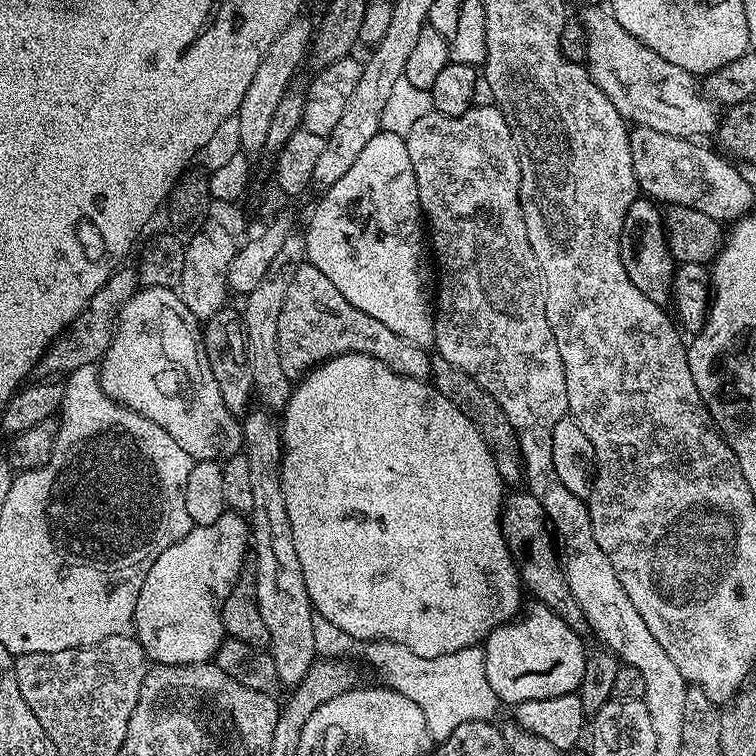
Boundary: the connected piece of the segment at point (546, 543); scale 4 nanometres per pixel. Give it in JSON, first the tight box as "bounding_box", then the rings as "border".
{"bounding_box":[500,490,586,633],"border":[[[526,490],[509,491],[505,495],[504,506],[500,509],[500,525],[512,561],[520,571],[521,585],[527,591],[529,588],[539,603],[557,612],[573,630],[583,633],[586,628],[584,615],[574,594],[570,594],[570,586],[566,586],[564,572],[560,569],[560,557],[556,551],[554,533],[546,518],[546,510],[542,510],[542,502],[538,502],[538,498],[534,498],[534,494]]]}

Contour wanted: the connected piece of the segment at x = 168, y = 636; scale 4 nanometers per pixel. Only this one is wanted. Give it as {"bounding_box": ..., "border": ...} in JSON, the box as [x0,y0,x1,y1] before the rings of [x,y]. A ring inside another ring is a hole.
{"bounding_box":[134,510,250,664],"border":[[[226,510],[218,522],[210,526],[193,526],[174,546],[166,546],[162,554],[150,566],[142,590],[138,590],[138,602],[134,610],[134,635],[145,650],[149,661],[156,664],[206,664],[215,657],[218,646],[226,639],[220,615],[226,602],[226,594],[234,586],[244,569],[250,552],[249,521],[243,515]]]}

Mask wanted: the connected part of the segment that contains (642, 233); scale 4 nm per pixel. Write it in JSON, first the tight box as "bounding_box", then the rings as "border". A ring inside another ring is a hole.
{"bounding_box":[620,198,677,305],"border":[[[638,198],[626,210],[626,218],[620,235],[620,253],[622,266],[626,266],[626,274],[630,274],[630,282],[646,294],[655,304],[667,305],[672,299],[672,280],[676,277],[677,261],[672,259],[672,251],[664,233],[664,217],[662,208],[651,198]]]}

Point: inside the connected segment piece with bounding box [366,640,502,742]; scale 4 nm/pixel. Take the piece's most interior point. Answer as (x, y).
(451, 689)

